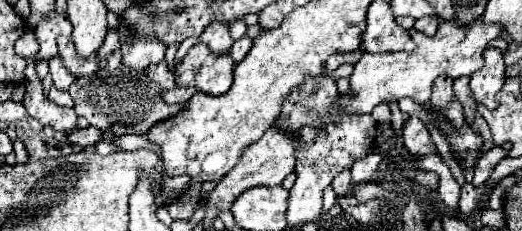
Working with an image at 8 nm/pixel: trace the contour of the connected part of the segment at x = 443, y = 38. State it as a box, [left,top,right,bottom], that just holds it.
[331,18,503,118]

